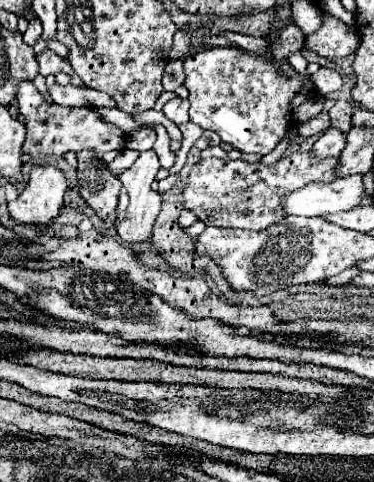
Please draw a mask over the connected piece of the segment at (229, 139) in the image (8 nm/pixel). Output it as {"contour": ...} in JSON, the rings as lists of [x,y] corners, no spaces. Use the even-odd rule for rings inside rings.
{"contour":[[[211,47],[185,59],[185,75],[185,87],[189,89],[191,103],[191,121],[203,129],[215,131],[223,143],[229,143],[241,153],[267,155],[285,139],[291,125],[291,101],[297,95],[303,77],[295,75],[295,79],[283,79],[275,67],[275,59],[255,59],[255,55],[233,47]]]}

